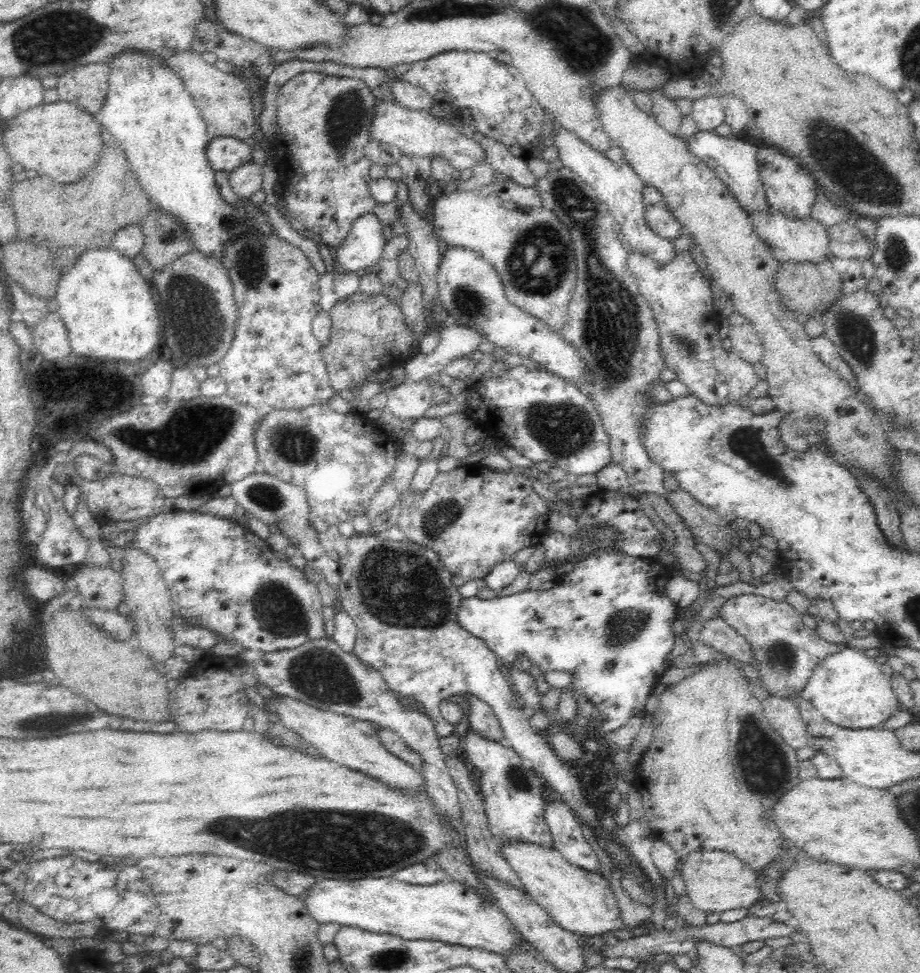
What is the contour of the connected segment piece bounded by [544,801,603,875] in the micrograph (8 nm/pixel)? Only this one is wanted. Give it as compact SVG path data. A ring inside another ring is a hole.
M562 801L545 802L544 818L552 833L554 849L573 865L603 874L602 864L566 804Z

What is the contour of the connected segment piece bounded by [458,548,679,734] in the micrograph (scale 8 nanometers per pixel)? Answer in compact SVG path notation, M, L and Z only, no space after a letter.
M597 548L591 553L588 553L587 556L580 556L573 559L573 563L574 568L570 572L558 576L551 585L545 586L542 591L527 588L527 590L519 594L509 595L508 597L496 597L492 598L492 600L480 600L478 597L463 599L462 604L460 604L460 610L458 610L458 624L464 630L468 631L469 634L472 634L474 638L482 639L505 669L510 664L516 662L518 656L524 656L532 665L537 666L543 672L564 671L575 674L570 684L574 694L577 696L584 694L592 702L594 710L598 712L599 718L602 721L600 722L599 729L602 734L608 734L625 726L630 720L632 721L634 719L633 712L636 708L644 709L655 684L659 682L663 672L670 666L669 655L675 645L672 626L678 619L679 607L676 605L676 602L673 602L666 595L665 591L669 582L668 578L675 572L666 567L666 565L662 566L656 558L628 556L627 554L620 554L611 548Z

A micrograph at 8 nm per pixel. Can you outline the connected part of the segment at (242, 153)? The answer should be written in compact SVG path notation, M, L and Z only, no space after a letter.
M210 137L206 157L214 174L219 171L231 172L252 160L252 147L232 137Z

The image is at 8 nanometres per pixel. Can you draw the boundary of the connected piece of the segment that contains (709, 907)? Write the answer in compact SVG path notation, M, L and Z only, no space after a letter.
M695 850L682 862L685 892L696 910L702 912L726 912L735 908L750 908L760 899L761 892L756 871L732 853L724 851Z

